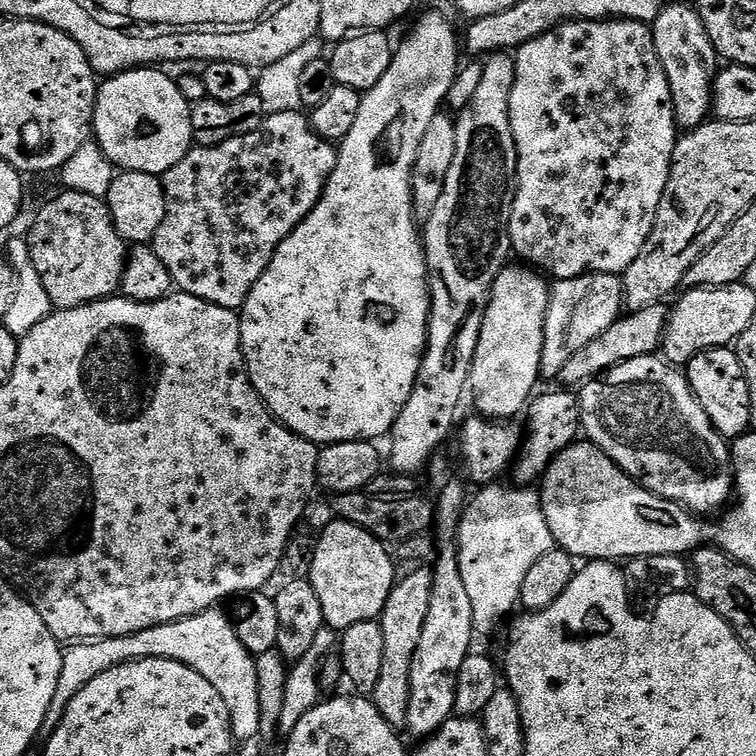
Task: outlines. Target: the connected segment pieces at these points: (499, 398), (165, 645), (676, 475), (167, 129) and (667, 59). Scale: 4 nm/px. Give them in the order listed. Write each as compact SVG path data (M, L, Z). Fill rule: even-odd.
M519 267L504 268L496 279L470 377L470 396L476 399L475 411L501 422L511 421L520 411L523 413L537 391L536 383L546 360L548 316L554 300L554 292L548 289L549 281L539 271Z
M219 607L211 608L190 618L170 622L162 626L130 634L122 638L106 638L91 642L76 642L63 649L61 681L80 680L84 684L94 682L102 674L135 660L169 660L190 666L222 694L226 710L230 714L230 730L233 741L241 745L251 740L259 741L261 727L261 699L258 696L257 657L242 646L237 625L228 621L228 616Z
M659 355L643 356L634 358L625 364L619 364L603 378L591 380L583 385L578 392L580 398L580 423L585 437L596 447L601 448L615 464L620 467L627 476L632 477L637 484L653 492L655 496L662 497L663 500L672 500L676 504L682 504L685 508L696 514L705 514L704 512L719 513L725 507L724 503L728 499L731 501L734 496L734 461L732 458L732 449L729 441L717 432L716 427L710 422L706 410L698 402L698 398L693 394L691 386L688 384L687 375L683 371L677 370L673 365L665 362Z
M145 66L143 68L133 68L129 71L119 73L111 78L105 79L99 85L96 93L96 119L94 121L94 140L102 151L104 157L112 163L117 169L125 172L141 172L142 174L150 174L151 176L163 177L165 172L169 172L174 166L183 164L185 156L192 151L194 147L194 137L192 134L192 109L186 98L182 98L180 93L180 85L175 79L171 80L167 76L167 71L161 70L156 66Z
M669 3L664 13L656 19L654 35L656 38L656 53L668 75L672 101L676 111L676 123L681 129L691 130L700 127L709 119L714 108L714 89L718 75L718 57L710 38L699 37L700 44L692 35L703 33L704 24L691 3ZM672 28L672 45L668 45L668 31Z

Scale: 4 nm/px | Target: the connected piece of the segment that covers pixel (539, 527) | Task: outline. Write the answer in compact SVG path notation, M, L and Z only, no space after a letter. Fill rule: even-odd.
M497 482L481 487L476 497L464 509L458 533L458 555L462 570L462 583L466 586L466 595L470 597L470 610L474 610L474 633L477 637L488 636L520 604L520 591L530 566L538 562L547 552L553 551L554 541L546 514L540 505L540 492L528 486L503 488Z

